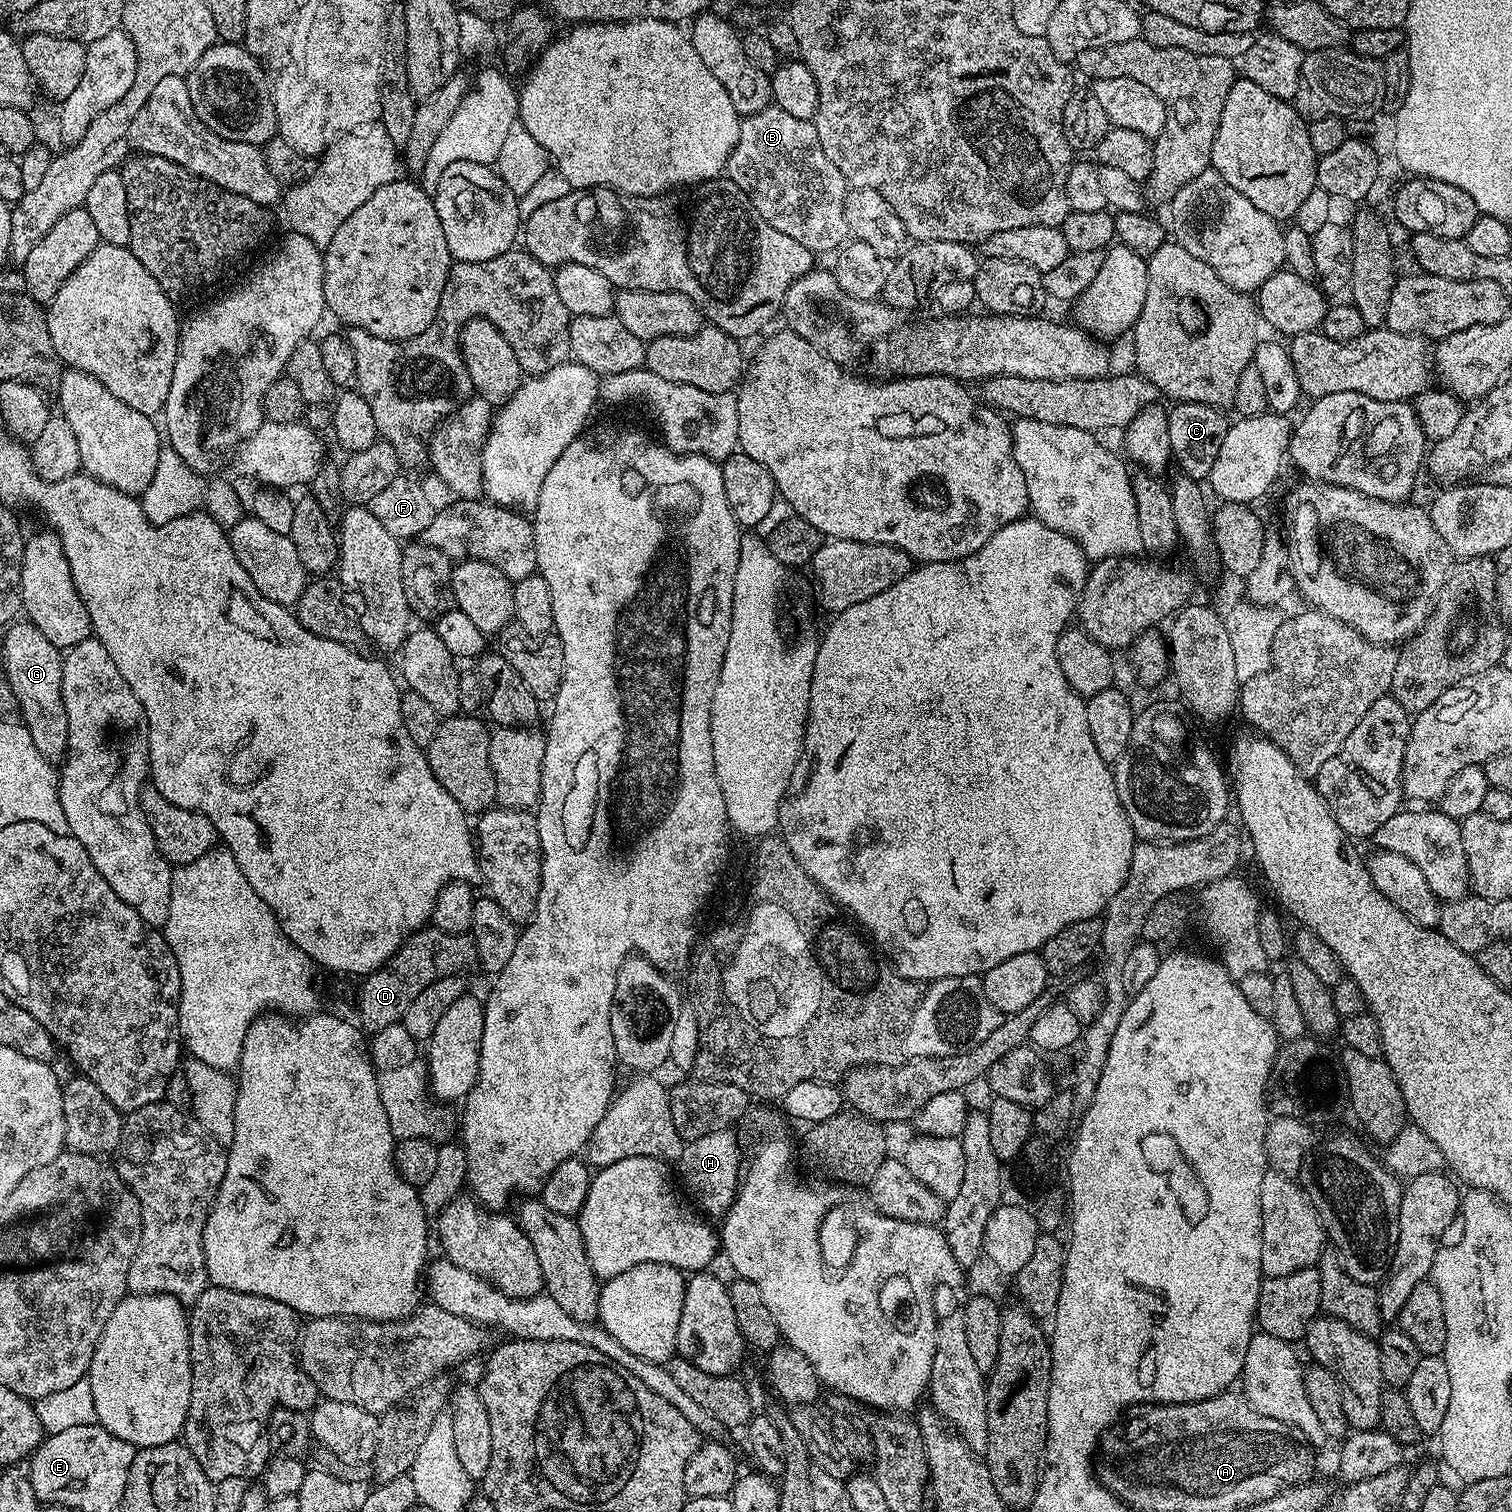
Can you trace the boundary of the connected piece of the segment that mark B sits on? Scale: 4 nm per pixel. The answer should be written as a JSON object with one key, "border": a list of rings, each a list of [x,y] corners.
{"border":[[[775,106],[743,117],[738,142],[728,159],[726,176],[746,194],[746,198],[750,198],[754,210],[758,210],[758,214],[762,214],[762,218],[766,218],[774,230],[782,230],[782,234],[794,238],[794,242],[802,242],[802,246],[814,254],[835,253],[849,239],[844,199],[850,185],[838,166],[834,166],[834,162],[822,154],[822,142],[818,142],[818,130],[813,121],[794,118],[786,114],[786,110]]]}

